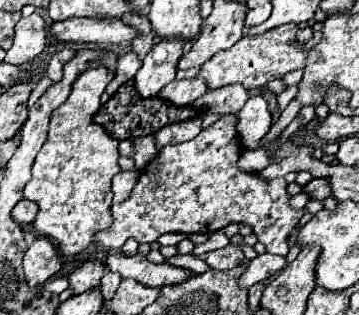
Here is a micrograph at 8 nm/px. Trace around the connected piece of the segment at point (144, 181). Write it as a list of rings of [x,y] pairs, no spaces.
[[[221,116],[215,124],[203,128],[197,138],[163,148],[163,152],[143,168],[131,196],[125,202],[111,206],[113,226],[97,232],[95,242],[103,248],[119,250],[127,238],[135,238],[139,244],[153,244],[167,232],[211,234],[231,222],[241,222],[253,228],[257,240],[265,244],[267,252],[287,256],[287,238],[305,210],[293,210],[289,206],[285,180],[265,182],[257,174],[243,172],[235,166],[243,152],[241,140],[235,132],[235,120],[237,116]]]

